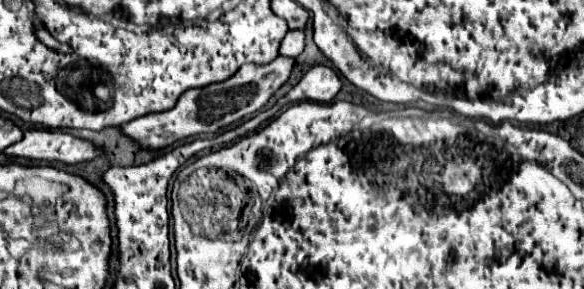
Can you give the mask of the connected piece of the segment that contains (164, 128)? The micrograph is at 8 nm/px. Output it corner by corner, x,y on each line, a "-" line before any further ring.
277,56
267,66
245,64
225,82
209,84
207,88
187,90
187,92
183,92
183,96
177,100
177,104
171,110
139,116
139,118
119,126
119,130
123,136
133,140
141,150
161,150
161,148
167,148
179,140
189,138
189,136
215,134
215,132
235,124
237,120
243,120
245,116
255,114
259,108
263,108
267,104
267,100
289,80
293,62
295,62
293,58

